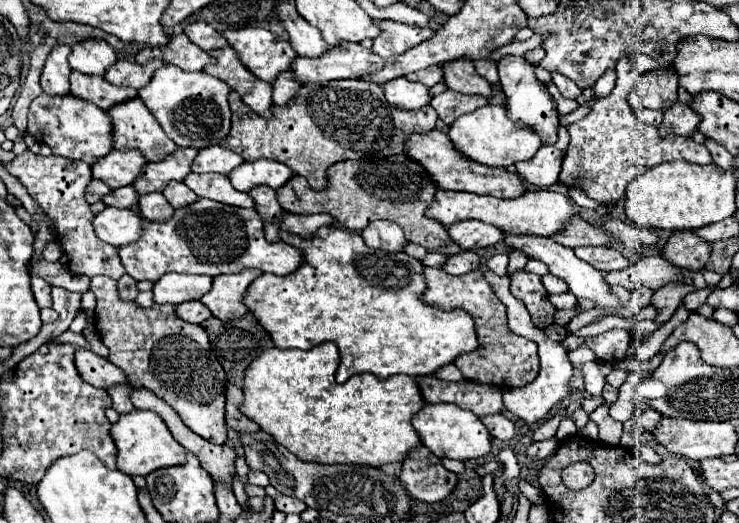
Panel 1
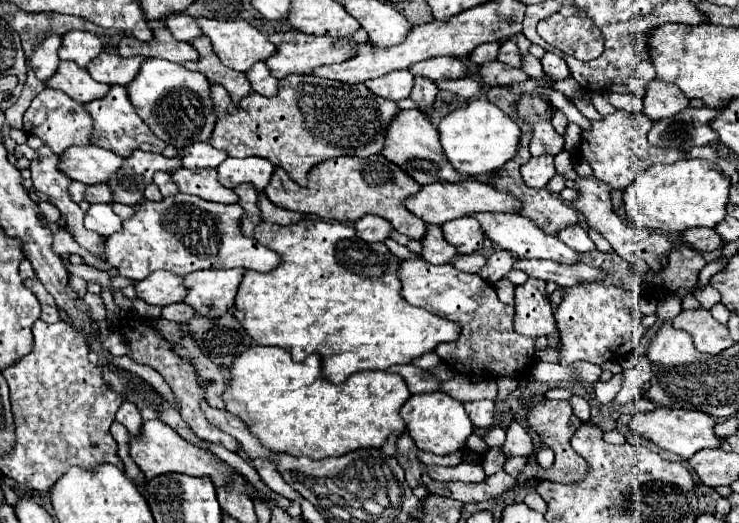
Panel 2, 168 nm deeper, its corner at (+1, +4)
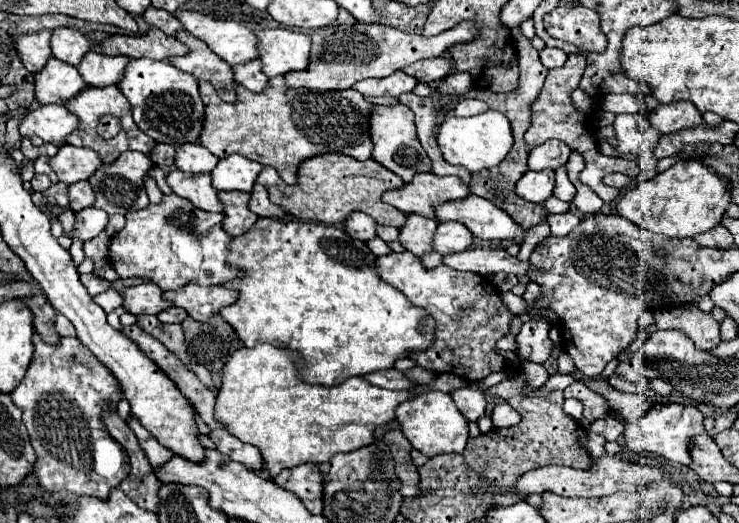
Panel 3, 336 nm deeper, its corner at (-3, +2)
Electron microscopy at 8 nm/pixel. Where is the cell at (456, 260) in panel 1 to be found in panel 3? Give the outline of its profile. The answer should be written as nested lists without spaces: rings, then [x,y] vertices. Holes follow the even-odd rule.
[[[408,215],[406,225],[400,229],[400,243],[414,255],[422,257],[428,251],[434,251],[434,233],[436,233],[438,223],[434,219],[426,217],[414,217]]]

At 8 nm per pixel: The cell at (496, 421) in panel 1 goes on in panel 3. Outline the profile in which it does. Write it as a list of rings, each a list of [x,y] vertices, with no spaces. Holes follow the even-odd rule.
[[[464,387],[464,389],[456,389],[452,393],[452,399],[454,403],[458,405],[460,413],[468,419],[468,421],[478,421],[484,413],[486,413],[486,397],[482,391],[478,389],[470,389],[470,387]]]

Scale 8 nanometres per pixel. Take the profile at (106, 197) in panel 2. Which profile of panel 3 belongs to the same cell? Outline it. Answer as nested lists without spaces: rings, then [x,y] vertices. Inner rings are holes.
[[[80,181],[80,183],[70,185],[68,195],[70,195],[70,209],[72,211],[82,211],[82,209],[94,205],[94,189],[88,181]]]

